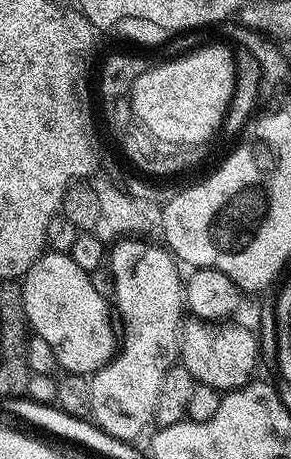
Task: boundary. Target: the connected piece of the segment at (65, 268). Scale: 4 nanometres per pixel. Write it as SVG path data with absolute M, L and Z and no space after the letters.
M44 253L30 267L27 274L22 276L21 286L27 323L35 330L32 332L46 341L49 349L53 349L56 364L64 372L72 375L90 376L92 373L102 372L103 367L117 353L117 323L113 318L113 307L108 296L97 293L97 289L93 289L90 274L83 271L81 265L77 265L77 261L71 259L70 254Z

